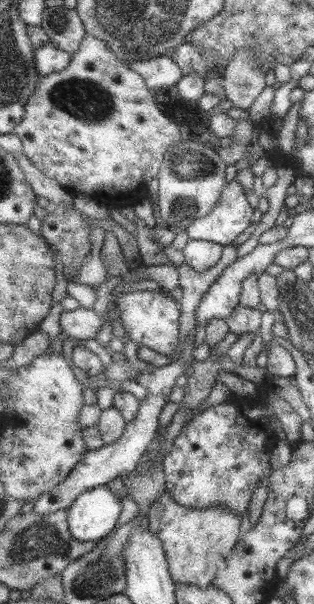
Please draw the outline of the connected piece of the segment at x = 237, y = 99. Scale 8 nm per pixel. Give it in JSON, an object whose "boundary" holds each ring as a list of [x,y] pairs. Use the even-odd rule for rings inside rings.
{"boundary":[[[243,47],[239,52],[235,53],[229,64],[223,69],[223,77],[220,78],[220,88],[225,92],[225,98],[232,103],[232,108],[239,109],[239,111],[248,111],[254,99],[266,87],[264,77],[257,68],[252,68],[253,53],[251,47]]]}

